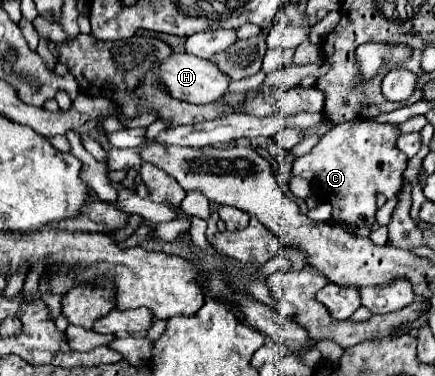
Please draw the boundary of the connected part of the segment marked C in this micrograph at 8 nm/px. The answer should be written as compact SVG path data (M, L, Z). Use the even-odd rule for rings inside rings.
M359 119L359 121L351 121L351 123L333 125L331 131L325 133L325 135L321 137L321 141L319 141L307 155L295 159L291 174L295 177L305 177L305 179L311 179L311 181L313 181L313 193L315 193L321 201L327 201L327 203L333 205L333 217L335 217L335 219L341 219L341 221L345 221L345 223L349 223L349 225L357 225L357 227L371 227L371 225L375 223L375 195L377 195L377 193L383 193L387 199L391 199L391 197L395 197L395 195L399 193L399 189L401 189L401 185L403 185L403 171L405 171L405 167L407 167L407 155L397 149L397 145L395 145L397 135L399 135L399 129L397 129L395 125L391 125L391 123L375 123L375 121Z

